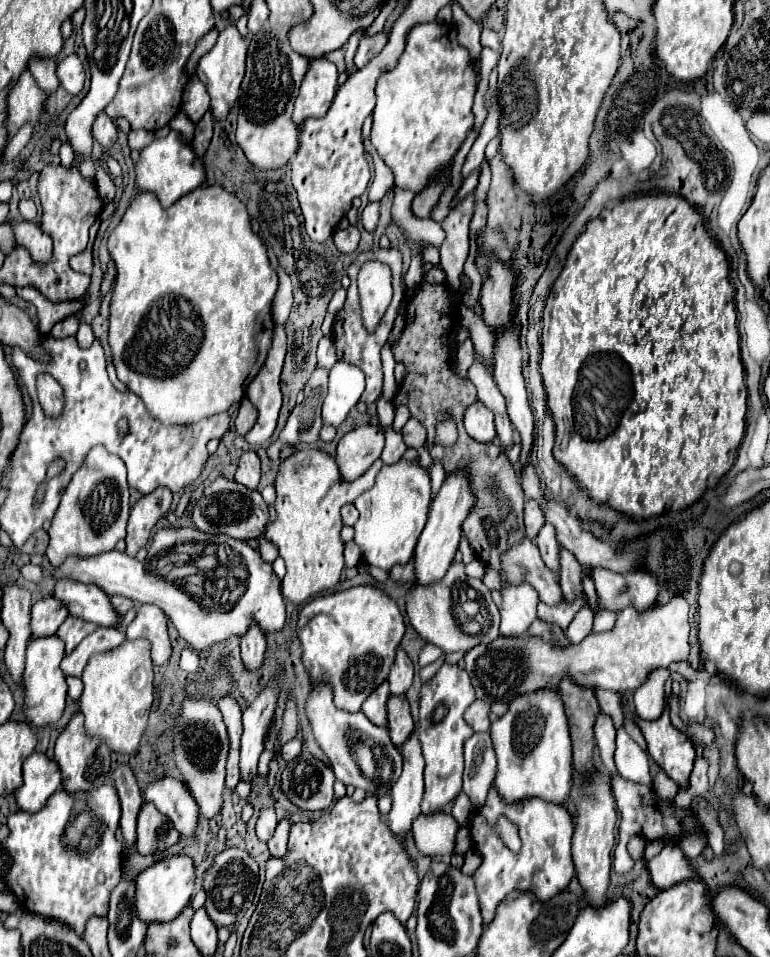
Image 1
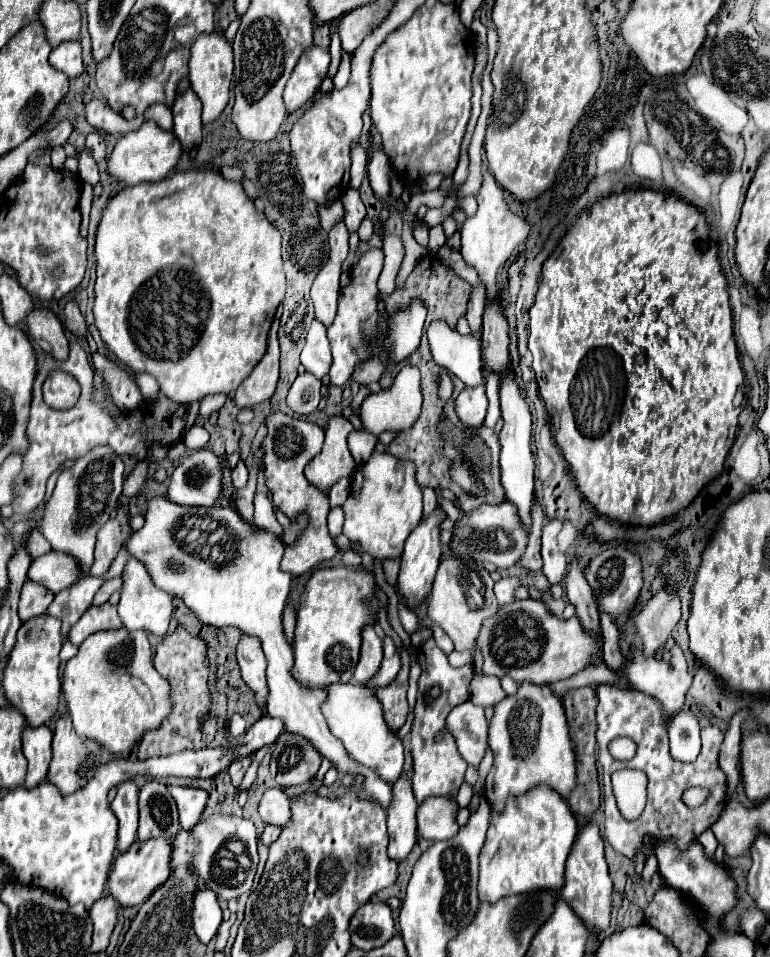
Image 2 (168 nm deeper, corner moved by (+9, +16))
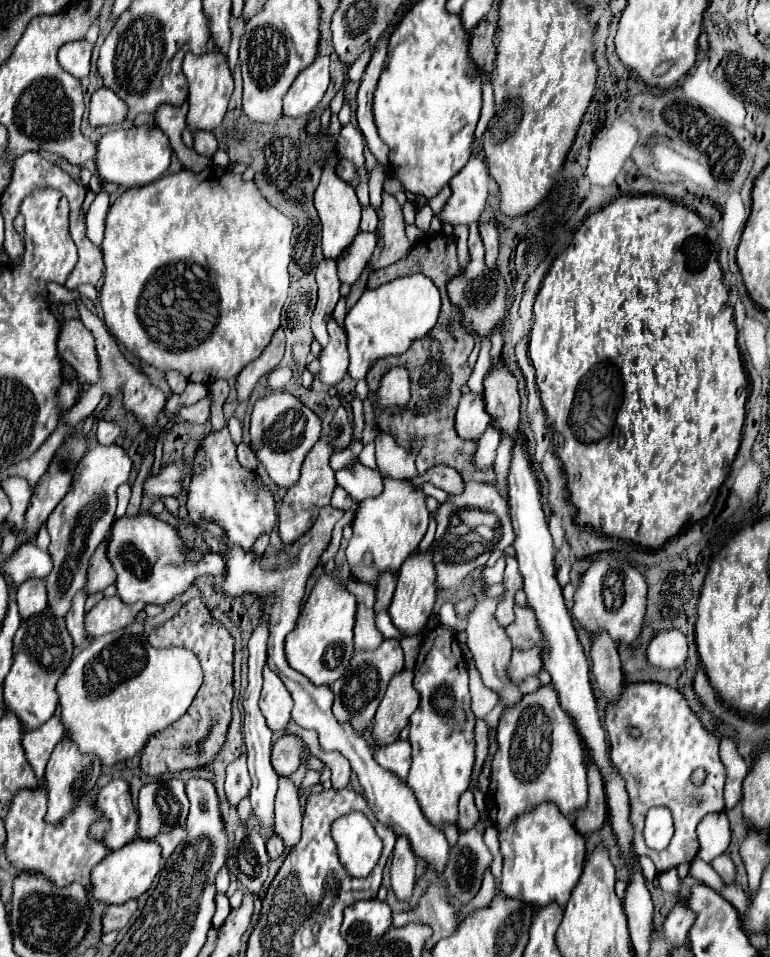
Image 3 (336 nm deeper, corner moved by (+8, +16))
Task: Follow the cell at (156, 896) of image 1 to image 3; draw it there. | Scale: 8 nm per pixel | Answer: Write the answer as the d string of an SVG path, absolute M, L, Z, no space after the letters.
M134 838L130 844L126 844L120 850L114 850L94 868L92 872L92 896L104 904L126 904L132 898L140 898L156 878L156 874L162 868L162 854L160 846L154 840L142 840Z

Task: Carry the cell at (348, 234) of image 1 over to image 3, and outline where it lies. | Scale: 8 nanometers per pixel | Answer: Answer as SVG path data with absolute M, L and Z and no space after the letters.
M322 260L316 270L316 282L318 282L318 302L312 316L312 332L314 338L320 342L320 346L328 344L328 332L326 324L334 312L334 306L340 300L340 278L336 272L336 260Z

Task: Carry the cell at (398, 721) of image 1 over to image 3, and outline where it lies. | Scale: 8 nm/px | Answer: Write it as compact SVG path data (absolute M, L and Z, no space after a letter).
M404 668L390 680L390 686L374 716L372 736L380 744L398 740L400 730L408 724L412 712L418 708L418 692L412 688L414 670Z

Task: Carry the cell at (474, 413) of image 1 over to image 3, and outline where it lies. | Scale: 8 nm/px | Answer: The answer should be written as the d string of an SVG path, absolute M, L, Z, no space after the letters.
M466 392L460 398L456 410L456 432L466 440L478 440L490 424L490 414L486 410L484 398L480 394Z

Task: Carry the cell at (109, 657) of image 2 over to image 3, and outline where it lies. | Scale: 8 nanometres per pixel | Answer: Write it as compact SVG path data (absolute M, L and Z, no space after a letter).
M140 612L126 628L94 638L72 658L70 666L56 684L62 706L62 724L72 734L72 740L78 744L80 752L96 754L104 766L114 766L116 762L136 756L152 734L168 728L172 722L184 716L202 682L198 658L184 648L152 648L144 634L144 620L146 614Z

